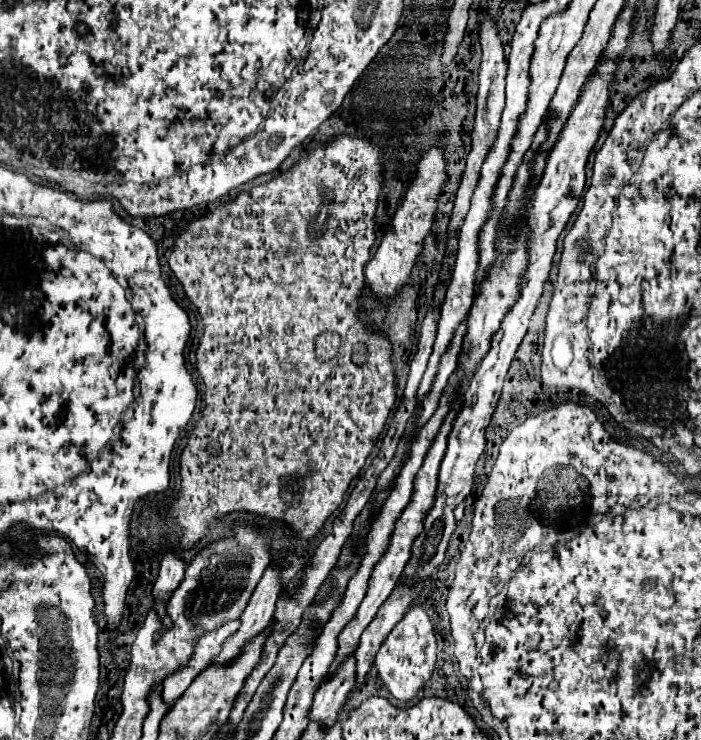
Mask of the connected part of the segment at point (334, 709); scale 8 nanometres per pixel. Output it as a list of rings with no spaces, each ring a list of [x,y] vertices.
[[[351,656],[341,668],[327,680],[315,694],[313,706],[309,710],[309,722],[335,722],[341,716],[345,700],[353,688],[355,680],[355,658]]]

